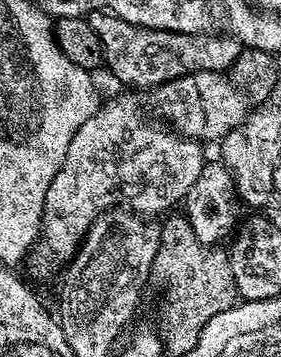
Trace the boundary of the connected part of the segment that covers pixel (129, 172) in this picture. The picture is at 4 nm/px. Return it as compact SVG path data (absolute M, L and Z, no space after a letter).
M120 96L109 104L101 103L93 116L78 126L78 134L70 138L66 158L62 158L62 166L54 174L54 182L50 182L50 190L46 190L44 223L34 248L38 267L67 265L92 223L110 208L127 202L131 211L156 218L159 212L167 213L172 210L167 208L183 201L190 186L198 182L206 157L197 141L160 124L144 113L134 97Z

